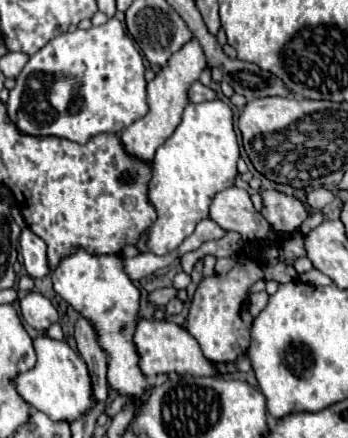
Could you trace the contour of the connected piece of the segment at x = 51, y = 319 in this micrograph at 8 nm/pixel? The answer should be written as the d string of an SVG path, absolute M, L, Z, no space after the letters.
M27 292L21 300L21 316L23 320L33 326L37 332L45 332L51 324L55 324L59 320L59 314L57 310L53 308L53 304L43 296L43 294L37 294L37 292Z

